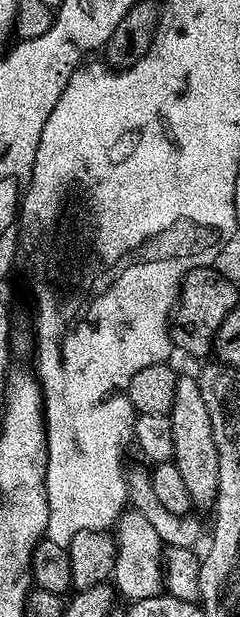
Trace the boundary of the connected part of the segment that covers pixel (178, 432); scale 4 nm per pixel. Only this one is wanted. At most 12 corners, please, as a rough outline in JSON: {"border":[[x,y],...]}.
{"border":[[177,377],[172,461],[197,507],[218,488],[218,448],[195,377]]}

